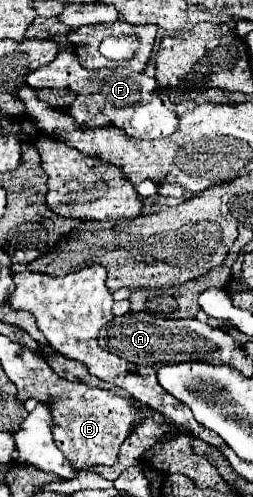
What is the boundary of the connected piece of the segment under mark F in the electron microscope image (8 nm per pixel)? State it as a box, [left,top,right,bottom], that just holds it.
[26,44,178,140]

